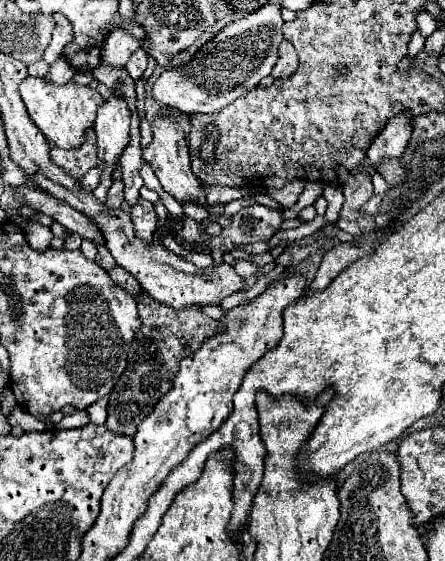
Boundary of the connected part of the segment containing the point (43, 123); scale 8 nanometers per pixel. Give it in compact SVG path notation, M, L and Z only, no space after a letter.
M27 77L21 83L19 91L21 91L23 103L25 103L27 113L33 119L33 123L47 137L47 141L59 149L77 149L85 143L85 133L87 133L87 129L93 127L97 109L105 101L91 87L75 85L73 81L69 81L67 85L53 85L41 77Z

